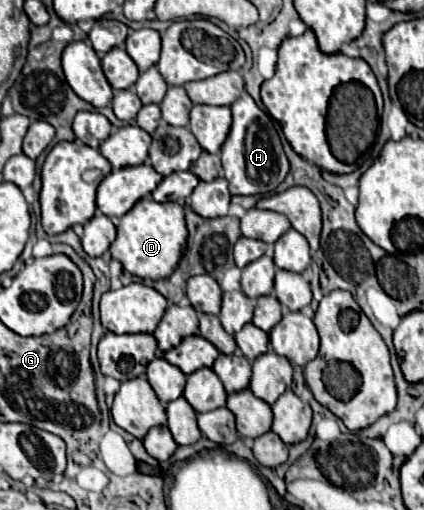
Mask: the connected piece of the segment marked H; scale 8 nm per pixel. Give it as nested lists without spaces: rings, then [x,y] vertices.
[[[247,92],[241,94],[241,98],[231,106],[231,110],[233,110],[231,132],[221,148],[221,162],[225,178],[229,180],[229,192],[231,194],[273,192],[285,180],[289,172],[289,162],[271,116],[265,114]]]

